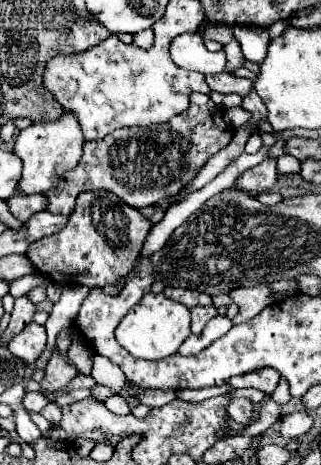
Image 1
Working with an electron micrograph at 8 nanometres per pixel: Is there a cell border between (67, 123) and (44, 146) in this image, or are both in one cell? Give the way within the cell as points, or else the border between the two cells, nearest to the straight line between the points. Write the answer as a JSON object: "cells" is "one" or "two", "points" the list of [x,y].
{"cells":"one","points":[[58,136]]}

